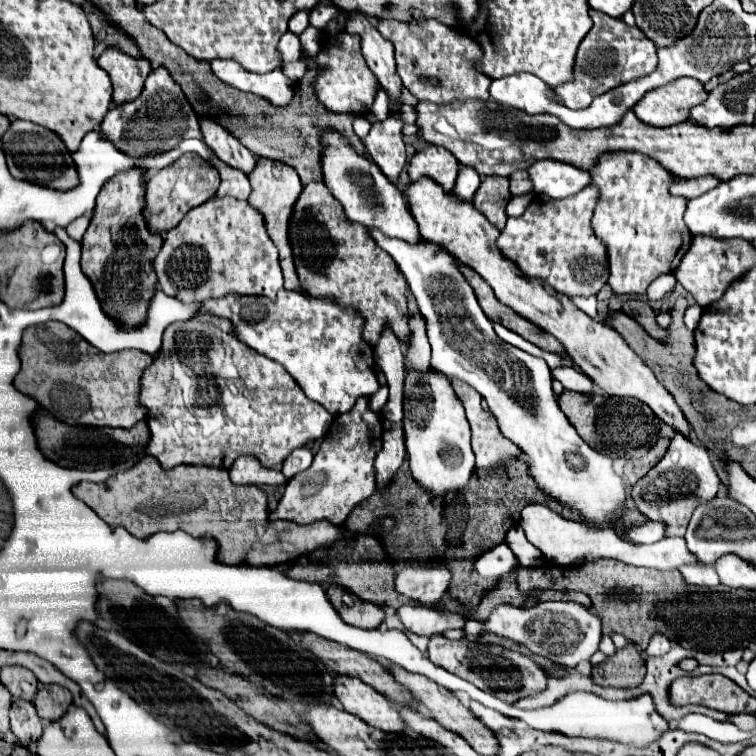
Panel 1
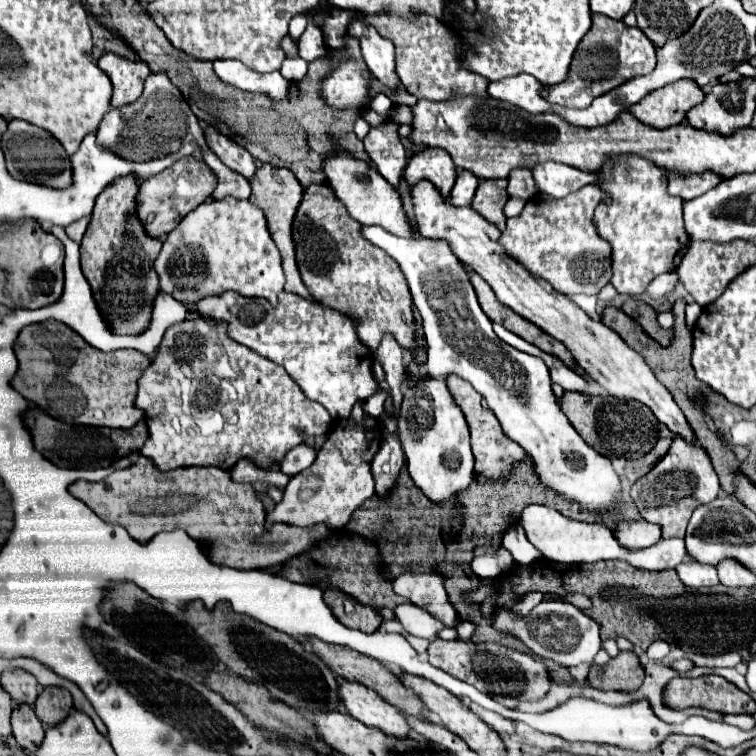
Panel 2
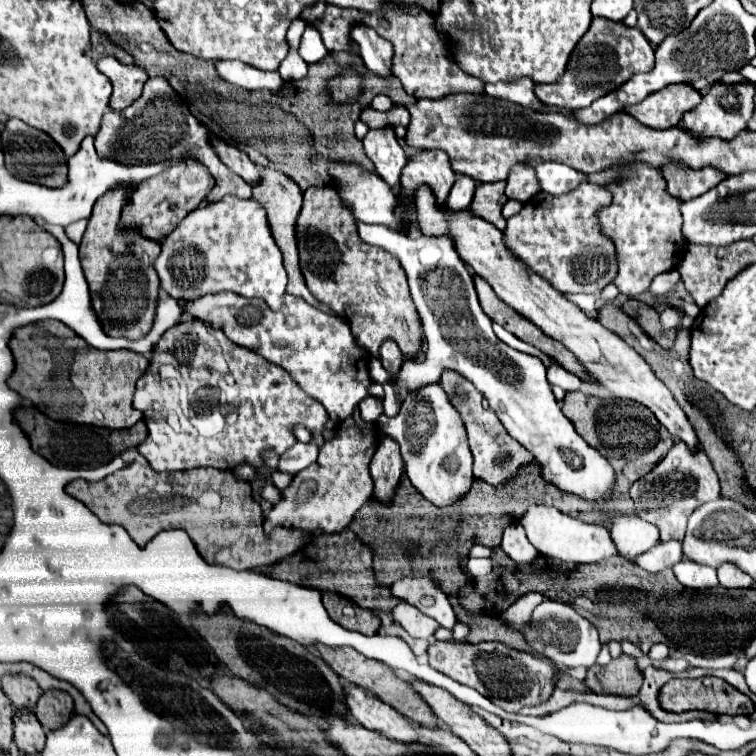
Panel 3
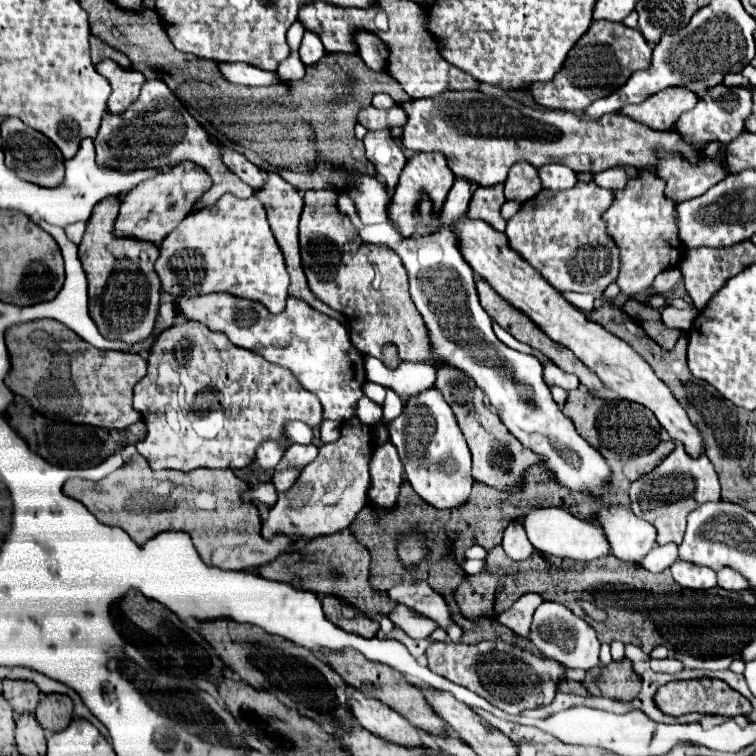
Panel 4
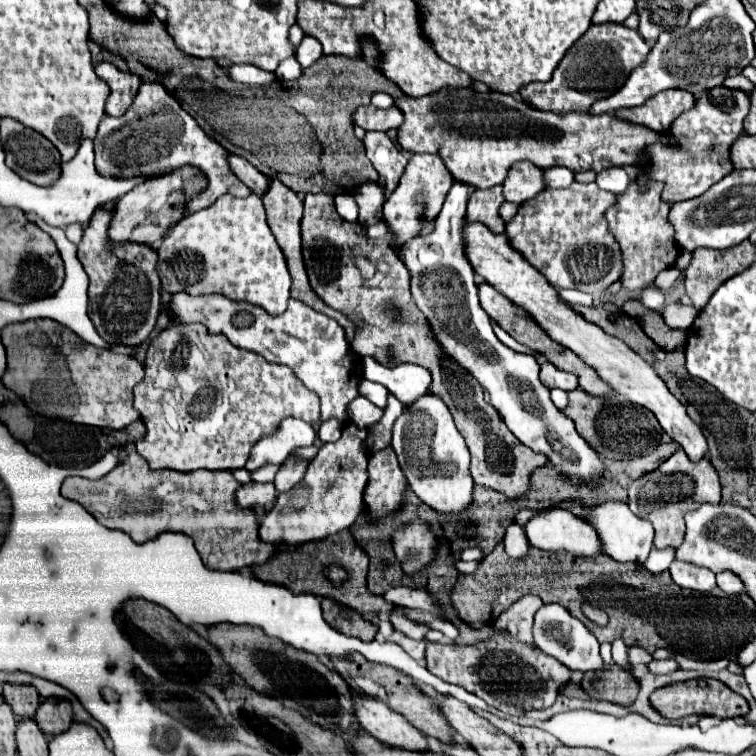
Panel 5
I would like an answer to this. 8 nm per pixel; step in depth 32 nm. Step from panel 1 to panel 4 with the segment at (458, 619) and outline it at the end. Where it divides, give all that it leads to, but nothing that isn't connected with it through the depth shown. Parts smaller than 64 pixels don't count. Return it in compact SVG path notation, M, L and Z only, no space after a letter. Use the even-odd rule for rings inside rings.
M398 604L390 612L390 620L394 626L402 628L410 638L430 638L430 634L436 630L436 622L426 618L424 614L416 612L414 608L408 608L406 604Z

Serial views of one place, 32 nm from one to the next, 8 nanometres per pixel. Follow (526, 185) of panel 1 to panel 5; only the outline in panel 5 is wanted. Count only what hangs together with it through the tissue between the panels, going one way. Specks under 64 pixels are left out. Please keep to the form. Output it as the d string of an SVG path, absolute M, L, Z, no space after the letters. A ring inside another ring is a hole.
M516 162L504 180L504 198L508 202L522 204L524 200L534 198L540 190L544 190L542 174L528 162Z

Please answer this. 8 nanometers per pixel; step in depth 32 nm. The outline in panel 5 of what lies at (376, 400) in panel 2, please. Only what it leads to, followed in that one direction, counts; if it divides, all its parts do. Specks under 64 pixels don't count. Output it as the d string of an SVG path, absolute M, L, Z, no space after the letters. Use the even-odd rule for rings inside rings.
M360 396L348 406L348 414L356 426L368 428L382 418L382 408L376 408L376 404L372 404L372 402L364 400L364 396Z

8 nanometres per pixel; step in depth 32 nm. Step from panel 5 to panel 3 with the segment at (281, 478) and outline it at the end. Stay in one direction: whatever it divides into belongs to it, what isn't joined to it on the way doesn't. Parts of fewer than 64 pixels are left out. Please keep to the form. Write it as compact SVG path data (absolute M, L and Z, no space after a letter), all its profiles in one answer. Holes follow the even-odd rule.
M274 470L274 472L270 474L270 478L268 478L268 482L274 484L278 490L284 490L284 488L290 484L290 480L292 480L292 474L284 474L284 472L280 472L280 470Z

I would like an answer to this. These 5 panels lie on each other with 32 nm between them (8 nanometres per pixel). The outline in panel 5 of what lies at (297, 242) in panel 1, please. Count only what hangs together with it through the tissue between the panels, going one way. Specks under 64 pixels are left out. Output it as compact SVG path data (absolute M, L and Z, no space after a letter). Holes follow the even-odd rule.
M324 192L306 194L304 198L302 254L312 290L330 308L342 312L356 324L352 350L360 356L372 356L386 366L402 362L426 366L432 372L430 392L446 402L472 454L470 470L474 482L494 488L510 498L522 496L528 490L528 476L536 466L544 466L546 458L520 444L494 406L484 402L482 386L440 352L428 320L410 296L410 274L400 256L384 242L374 242L374 250L370 250L370 242L360 230L336 212L334 194ZM388 350L392 350L392 364Z

